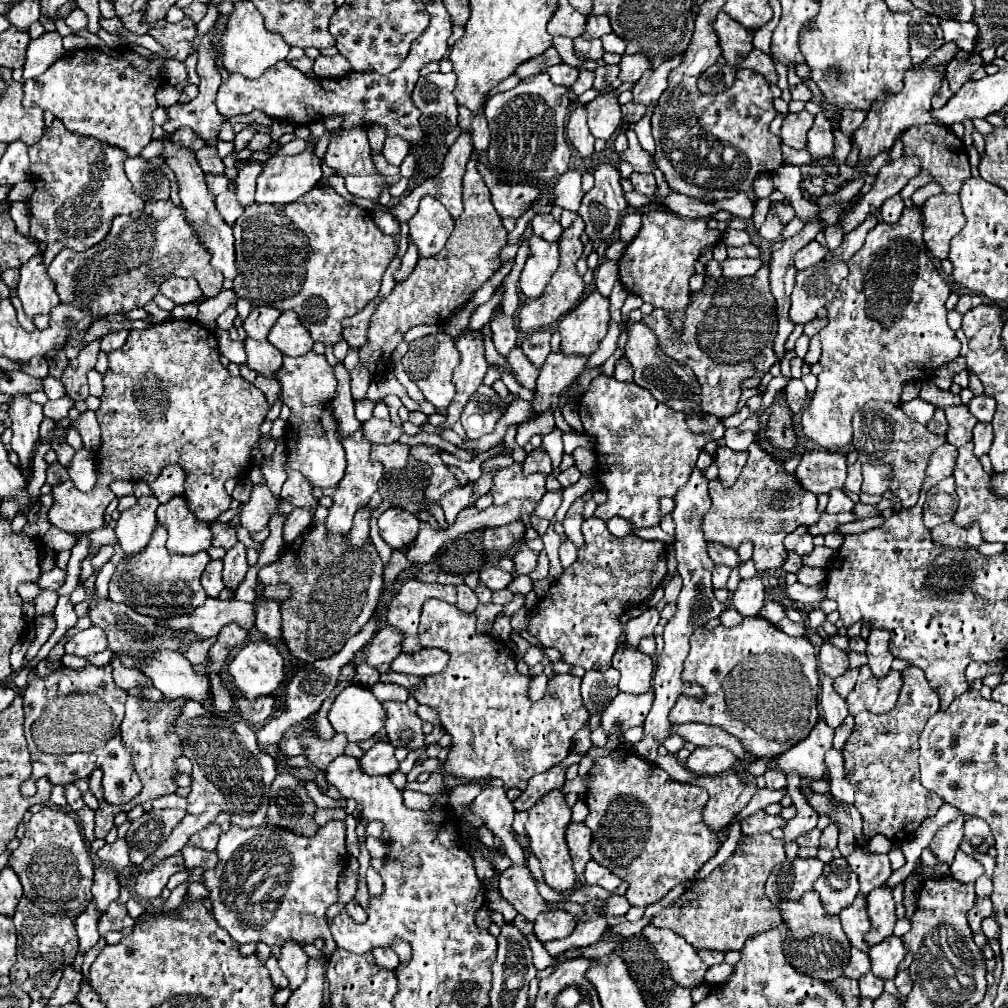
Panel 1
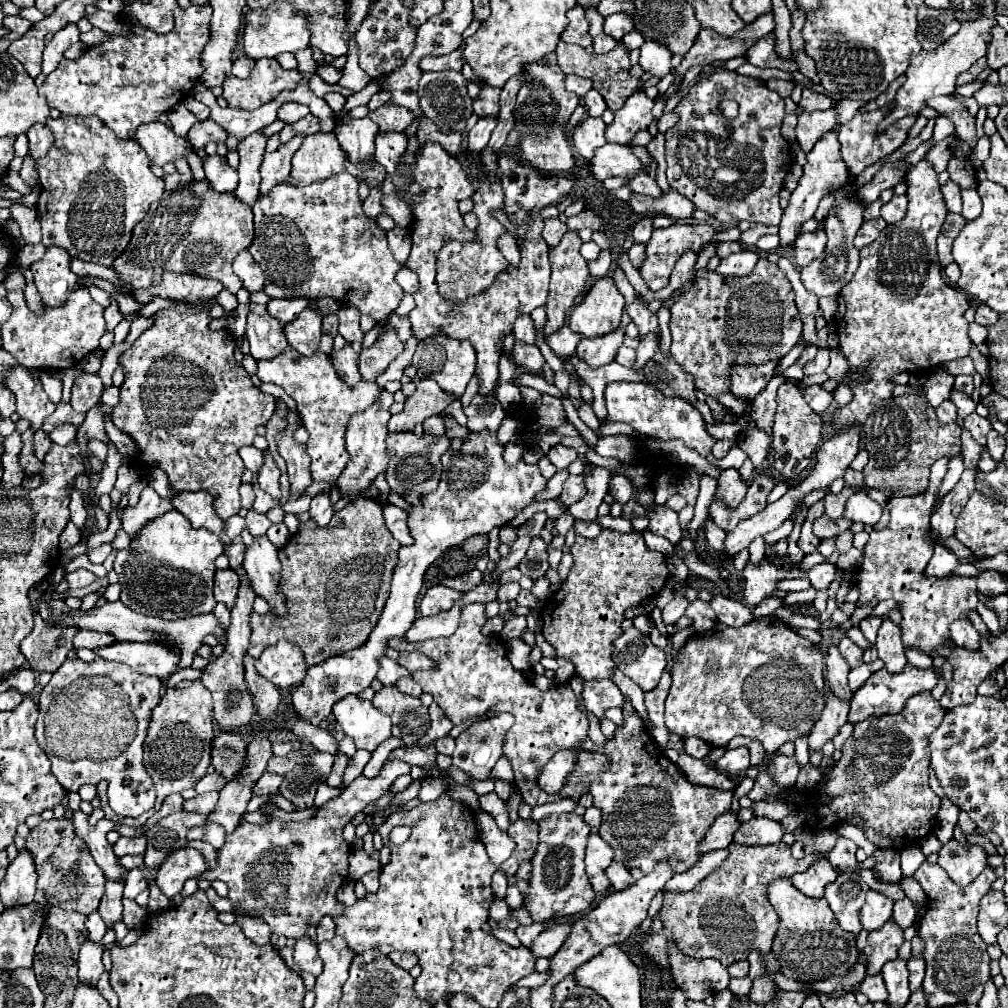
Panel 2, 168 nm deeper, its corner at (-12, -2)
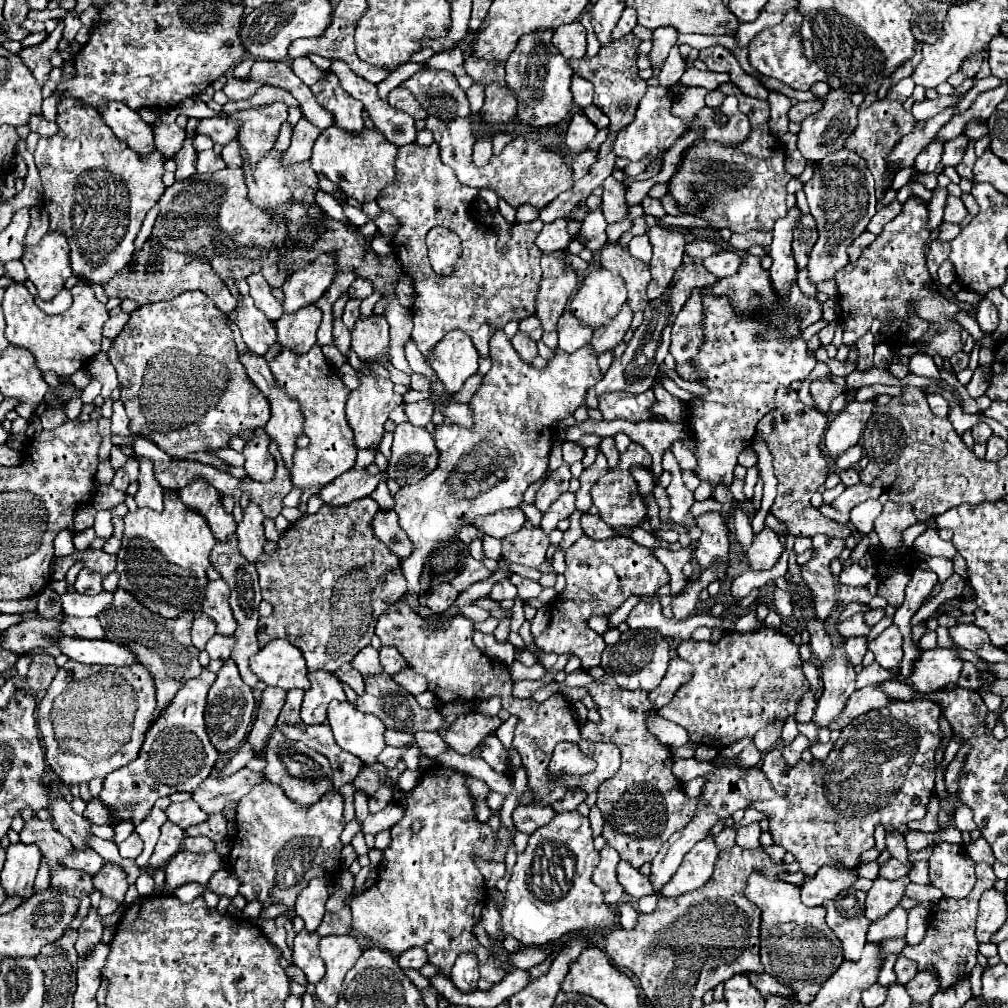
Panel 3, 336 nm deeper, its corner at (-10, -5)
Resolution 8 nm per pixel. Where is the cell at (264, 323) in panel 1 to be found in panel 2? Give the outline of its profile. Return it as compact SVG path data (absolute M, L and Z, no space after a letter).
M292 297L292 301L272 299L268 303L268 313L272 317L276 317L280 321L280 325L286 325L286 323L294 321L294 317L298 317L298 313L306 307L308 307L308 301L304 301L304 297Z

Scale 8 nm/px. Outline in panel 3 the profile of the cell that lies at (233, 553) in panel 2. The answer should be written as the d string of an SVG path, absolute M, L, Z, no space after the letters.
M228 536L226 542L216 542L212 556L212 566L220 572L220 576L228 582L232 594L230 594L230 606L234 612L234 618L238 620L238 628L236 628L236 646L232 650L232 658L240 670L242 680L250 686L256 688L256 684L260 682L258 676L250 670L250 658L252 654L256 654L260 650L258 642L256 642L256 622L258 622L258 604L262 602L262 594L260 594L260 586L258 586L258 574L256 574L256 566L254 564L246 564L246 560L242 560L240 552L238 552L238 538L236 536Z

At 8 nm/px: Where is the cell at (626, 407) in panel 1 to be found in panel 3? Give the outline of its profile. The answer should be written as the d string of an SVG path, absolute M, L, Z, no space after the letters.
M652 390L644 394L630 394L630 392L608 392L602 394L598 400L598 410L602 412L604 420L630 420L630 422L644 422L658 418L650 412L650 406L656 404L656 396Z

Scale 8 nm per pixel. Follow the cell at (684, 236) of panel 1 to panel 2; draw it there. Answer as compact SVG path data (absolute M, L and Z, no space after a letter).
M676 223L668 229L654 229L652 231L652 237L646 245L646 261L644 265L640 267L640 275L642 279L646 281L648 289L650 291L658 291L662 287L668 285L670 281L670 273L676 265L676 261L680 259L680 255L686 251L686 249L692 249L694 253L700 251L700 247L704 243L710 241L710 237L714 235L714 229L708 225L708 223L696 223L696 225L686 225L686 223Z

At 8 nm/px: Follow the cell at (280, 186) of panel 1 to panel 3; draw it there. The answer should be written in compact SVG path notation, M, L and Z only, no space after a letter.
M326 128L314 142L312 156L310 156L310 168L316 174L322 174L324 178L338 184L346 196L356 198L358 202L370 202L376 200L380 190L394 180L394 158L398 148L390 144L382 132L364 128L362 134L352 136L350 132L342 132L340 128Z

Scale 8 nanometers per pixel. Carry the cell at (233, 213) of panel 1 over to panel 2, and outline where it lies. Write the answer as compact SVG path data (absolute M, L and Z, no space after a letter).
M256 131L238 143L240 183L234 193L240 201L244 201L250 207L256 203L260 189L260 165L266 149L266 139L268 137L262 135L262 131Z

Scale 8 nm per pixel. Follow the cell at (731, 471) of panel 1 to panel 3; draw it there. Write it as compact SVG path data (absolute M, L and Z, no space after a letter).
M706 512L698 516L698 528L702 536L694 552L698 564L706 568L710 560L718 558L722 564L728 562L728 520L720 512Z

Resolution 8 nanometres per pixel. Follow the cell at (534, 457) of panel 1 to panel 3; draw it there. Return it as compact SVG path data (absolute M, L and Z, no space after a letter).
M564 442L562 444L562 460L564 464L574 464L584 458L584 448L580 448L576 442Z

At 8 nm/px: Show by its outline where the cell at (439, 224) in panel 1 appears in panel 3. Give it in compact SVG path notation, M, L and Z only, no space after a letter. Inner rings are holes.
M436 142L432 146L400 146L396 154L396 178L376 198L378 206L392 210L400 222L392 248L402 262L402 270L414 278L416 300L412 306L412 338L424 356L448 332L460 328L472 338L478 354L488 358L488 342L496 330L502 330L512 320L536 314L536 294L542 278L542 250L534 244L534 238L544 226L542 220L538 218L526 224L516 222L508 254L500 254L496 250L496 230L480 224L472 216L476 198L478 188L460 184L454 170L442 164ZM434 226L448 226L462 240L462 260L458 260L454 276L436 276L430 268L426 234Z

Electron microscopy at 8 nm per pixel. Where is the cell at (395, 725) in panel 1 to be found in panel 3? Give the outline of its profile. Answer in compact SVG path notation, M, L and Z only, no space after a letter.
M382 672L378 676L370 676L370 678L364 678L366 682L366 692L358 698L356 706L362 710L362 712L368 712L368 714L374 714L378 716L388 728L394 728L394 730L400 730L400 732L408 732L408 734L416 734L420 730L426 730L426 732L436 732L442 724L442 716L436 708L432 710L426 710L422 708L414 696L410 696L404 688L398 688L398 684L394 684L392 676Z

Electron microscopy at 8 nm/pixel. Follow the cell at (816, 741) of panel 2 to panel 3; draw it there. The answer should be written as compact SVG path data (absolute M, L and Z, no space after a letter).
M842 644L834 648L834 656L824 664L822 680L824 692L818 700L818 708L812 718L816 728L828 728L828 724L844 712L846 700L856 690L856 672L854 666L846 660L846 656L842 656Z

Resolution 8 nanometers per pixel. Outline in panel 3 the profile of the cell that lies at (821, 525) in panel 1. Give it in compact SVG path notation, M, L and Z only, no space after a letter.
M778 388L776 390L776 408L770 410L760 422L758 432L768 442L772 456L774 456L774 472L778 478L778 496L770 508L770 514L780 518L788 524L788 532L794 536L816 536L816 534L828 534L834 538L848 538L850 532L846 532L846 526L836 524L828 518L824 518L816 508L810 506L812 494L818 490L818 486L824 484L828 476L828 462L822 454L822 436L826 430L826 414L818 412L812 406L806 406L800 402L798 392L792 388Z

